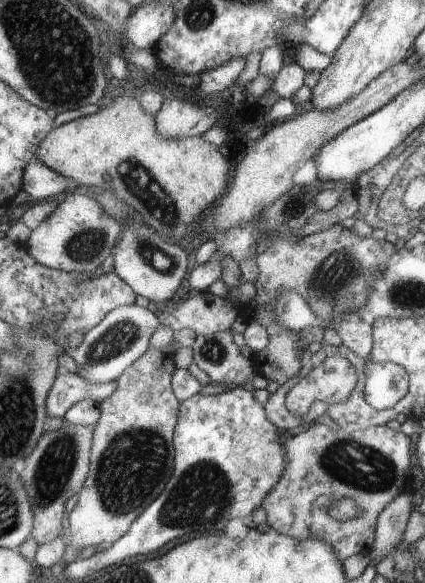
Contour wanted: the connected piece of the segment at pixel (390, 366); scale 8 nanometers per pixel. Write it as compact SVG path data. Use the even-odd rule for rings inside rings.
M393 362L368 363L365 381L365 399L378 410L395 407L409 393L409 374Z

